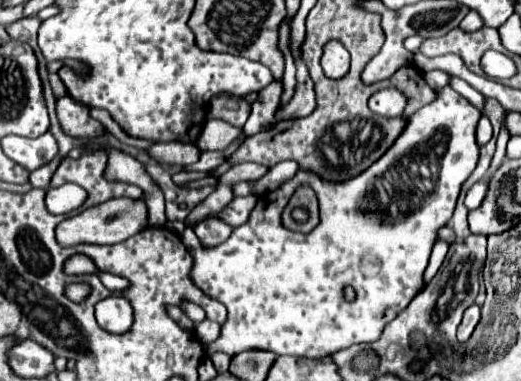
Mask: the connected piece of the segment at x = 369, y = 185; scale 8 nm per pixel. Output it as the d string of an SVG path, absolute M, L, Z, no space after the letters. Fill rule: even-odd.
M444 86L442 90L438 90L436 100L432 100L430 104L426 104L424 108L420 108L416 114L412 114L410 118L406 118L406 126L402 130L402 134L396 138L396 142L386 150L386 154L374 162L368 170L364 170L360 176L352 178L350 182L322 182L320 178L314 178L314 174L306 174L304 170L298 170L298 174L284 182L280 188L272 190L272 192L264 192L258 196L258 204L250 214L250 220L238 228L232 230L230 238L218 246L204 246L198 236L194 234L192 228L186 228L182 232L182 242L184 246L190 250L190 254L194 256L194 266L190 270L190 280L194 282L194 286L198 286L202 292L206 292L210 298L222 302L228 308L228 320L222 326L222 334L216 342L206 346L206 354L212 356L214 352L226 352L228 356L234 356L242 350L252 350L252 348L264 348L264 350L272 350L276 354L286 354L286 356L302 356L302 358L324 358L330 356L342 348L348 348L352 344L360 344L360 342L374 342L378 340L378 336L382 334L382 328L386 326L386 322L392 322L398 312L402 312L410 300L422 290L422 274L428 266L428 258L434 246L434 234L438 232L438 226L444 226L456 206L456 198L460 194L460 186L464 184L464 180L472 174L472 170L478 164L478 152L480 146L476 142L476 124L480 120L480 110L470 104L464 96L460 96L458 92L454 92L450 86ZM308 184L316 196L318 196L318 204L320 204L320 224L308 232L308 234L300 234L294 230L288 230L282 224L282 212L288 204L288 200L292 198L292 194L302 186ZM344 286L354 286L356 290L356 300L354 302L346 302L344 300Z

